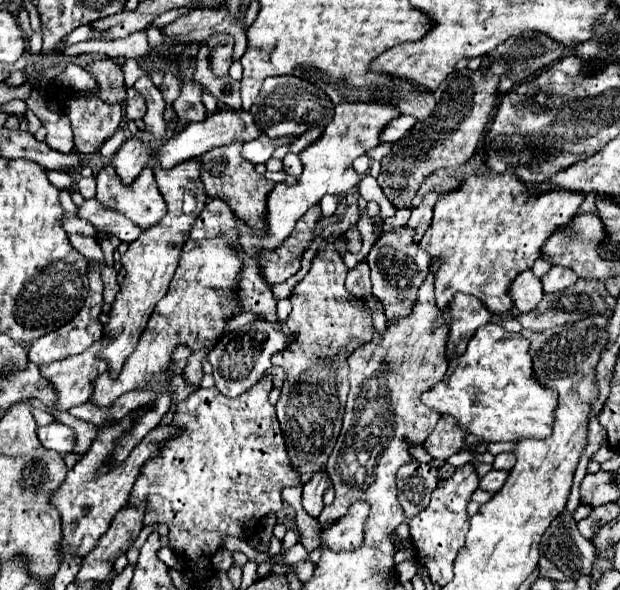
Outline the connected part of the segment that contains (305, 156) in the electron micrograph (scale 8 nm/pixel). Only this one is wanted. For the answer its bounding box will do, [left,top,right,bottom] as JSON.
[237,102,399,260]

